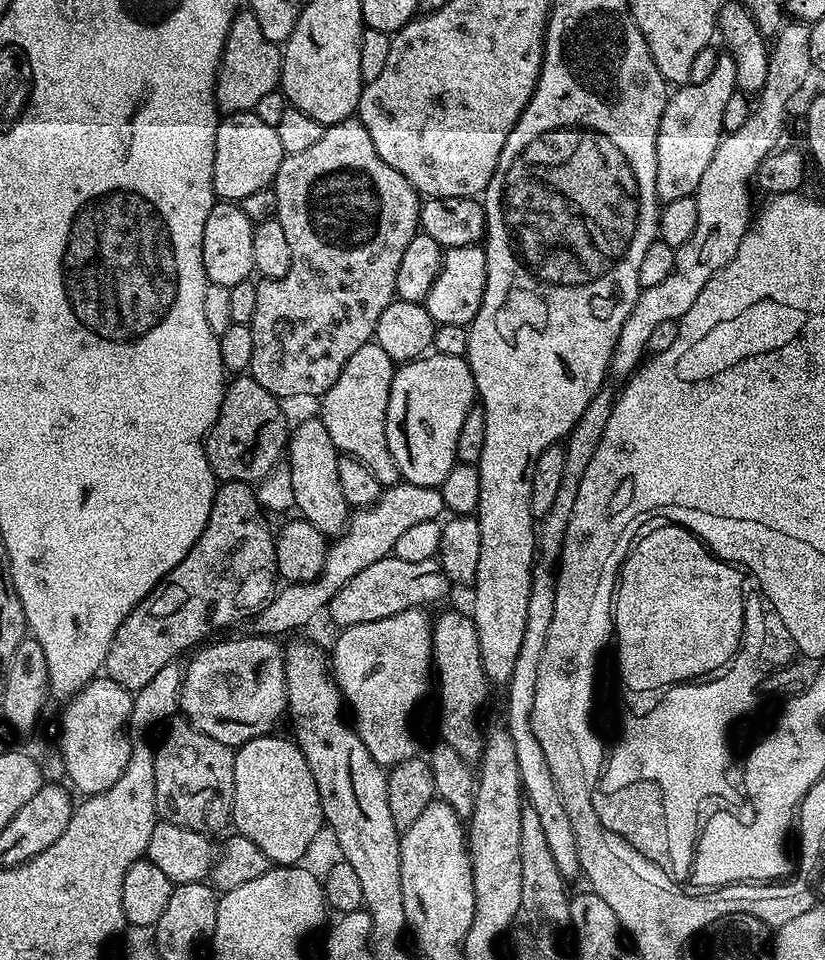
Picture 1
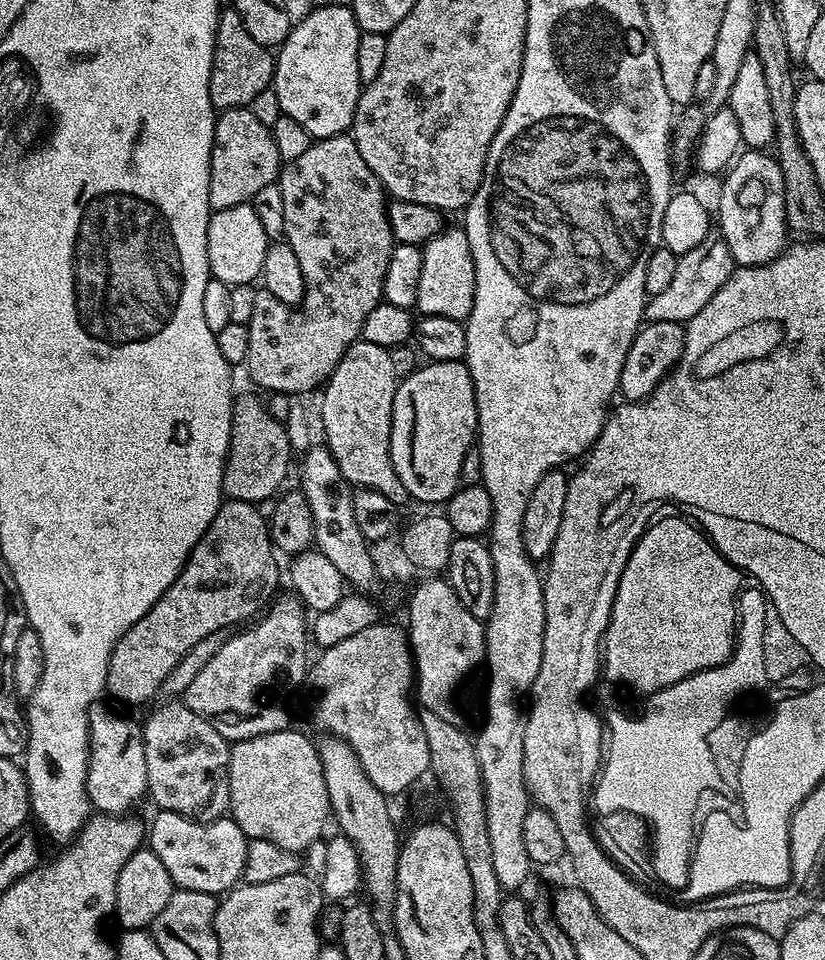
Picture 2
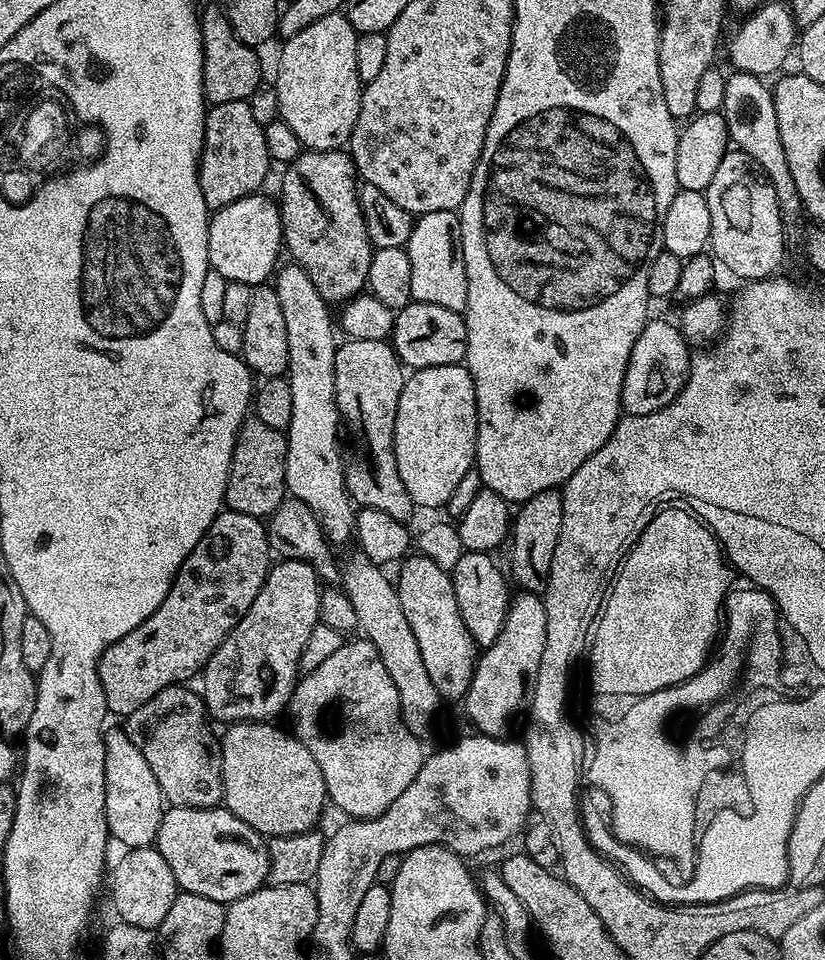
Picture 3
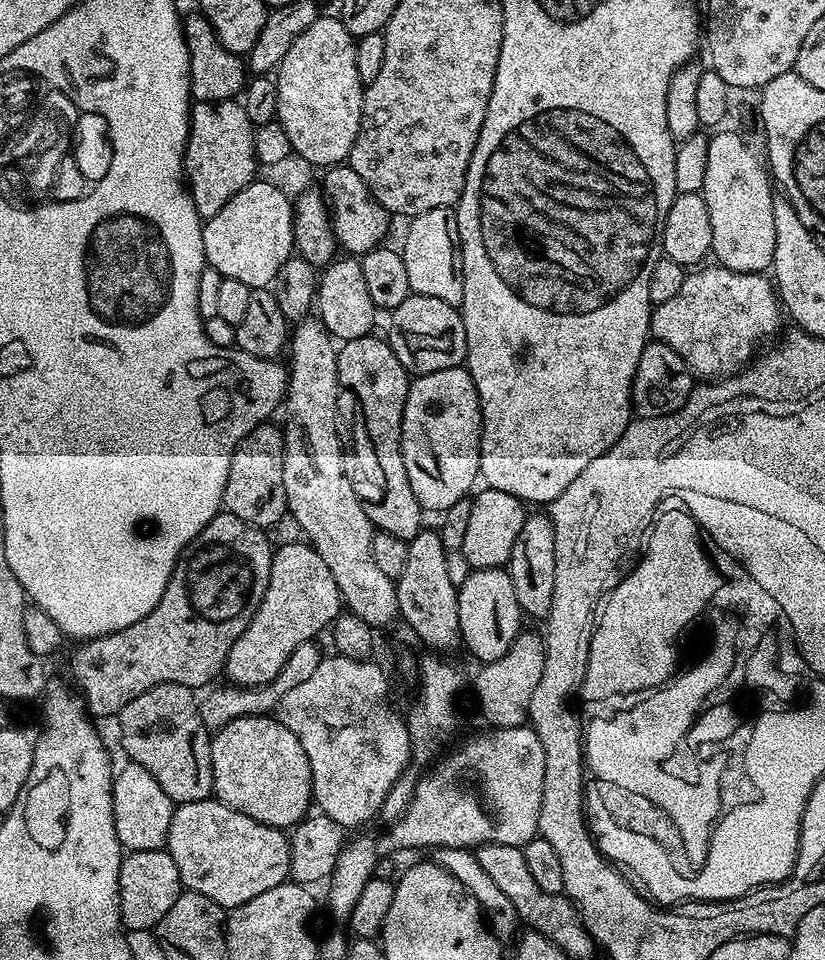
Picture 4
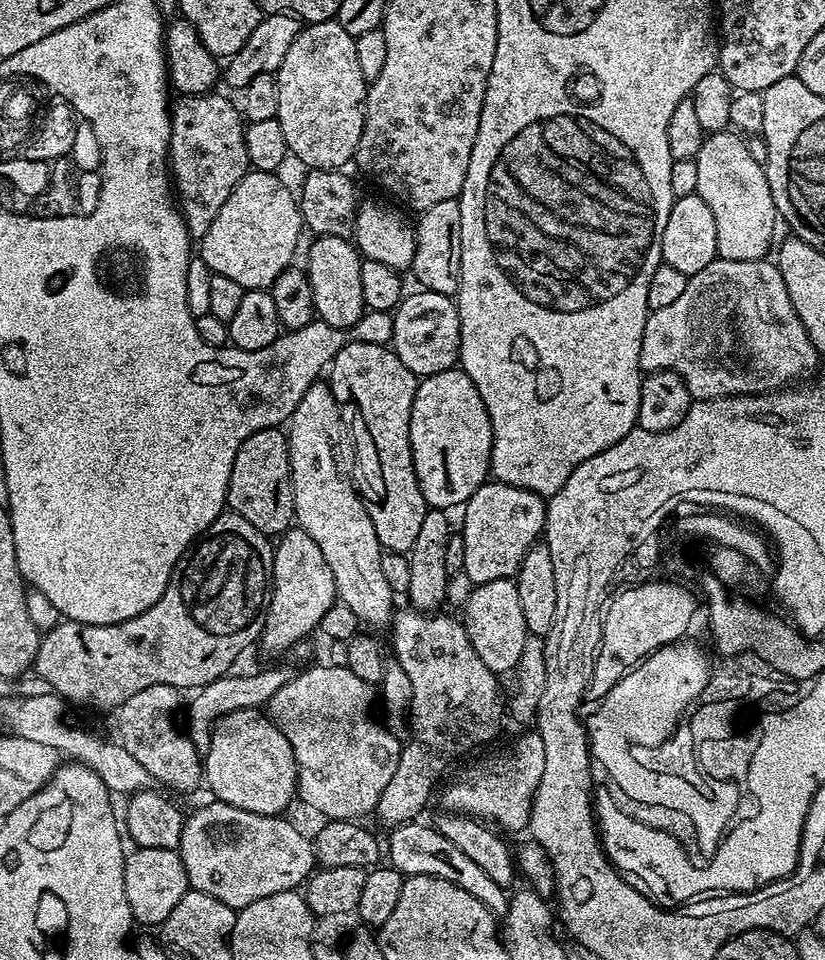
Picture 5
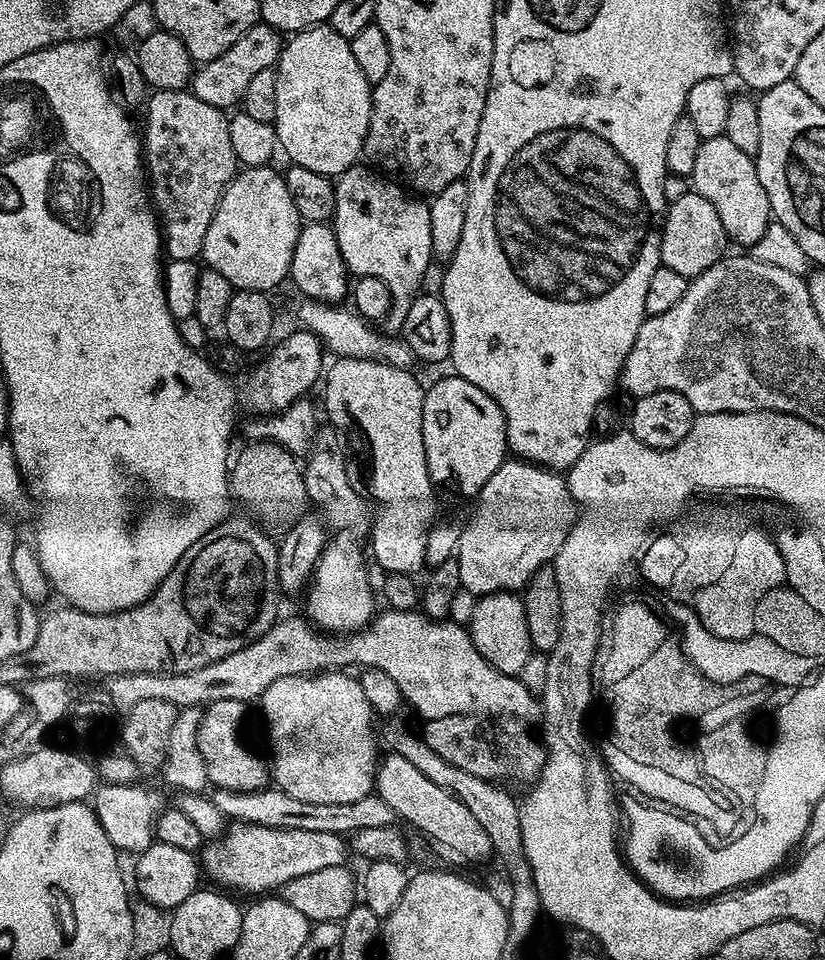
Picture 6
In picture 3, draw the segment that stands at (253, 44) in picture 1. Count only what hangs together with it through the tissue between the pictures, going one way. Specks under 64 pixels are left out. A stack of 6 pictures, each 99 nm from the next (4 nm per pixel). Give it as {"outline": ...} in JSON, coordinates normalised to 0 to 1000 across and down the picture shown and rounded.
{"outline":[[[265,3],[246,5],[245,11],[241,14],[242,19],[242,35],[245,38],[245,56],[247,57],[247,103],[253,109],[268,108],[269,106],[288,106],[290,104],[299,104],[308,98],[310,92],[316,91],[315,83],[315,54],[309,50],[304,50],[298,44],[293,44],[288,40],[288,35],[284,35],[284,27],[279,27],[279,23],[274,19],[274,15],[267,9]]]}

